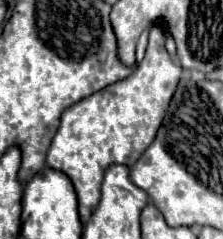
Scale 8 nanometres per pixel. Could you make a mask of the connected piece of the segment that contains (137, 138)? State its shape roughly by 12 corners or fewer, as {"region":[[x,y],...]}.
{"region":[[149,32],[131,76],[63,112],[47,164],[83,222],[107,166],[153,142],[183,68]]}

